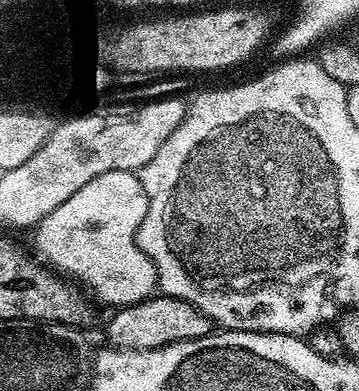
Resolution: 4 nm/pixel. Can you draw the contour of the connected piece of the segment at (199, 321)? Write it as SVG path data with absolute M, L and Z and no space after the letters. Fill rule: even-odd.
M153 296L138 304L121 306L104 326L104 338L109 347L117 350L153 350L171 342L201 338L213 333L214 324L204 314L199 314L186 300Z

